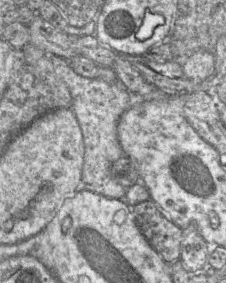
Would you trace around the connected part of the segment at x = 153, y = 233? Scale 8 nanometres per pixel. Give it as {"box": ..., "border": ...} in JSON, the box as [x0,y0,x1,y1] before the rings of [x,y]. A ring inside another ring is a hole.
{"box":[131,199,182,264],"border":[[[150,199],[131,209],[141,233],[160,257],[168,264],[178,260],[182,229]]]}

